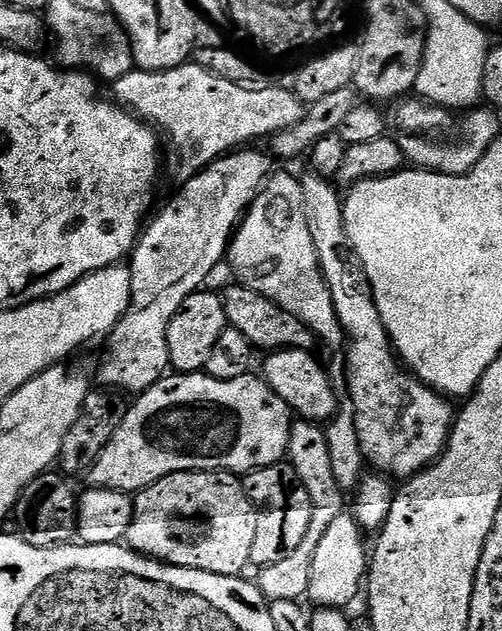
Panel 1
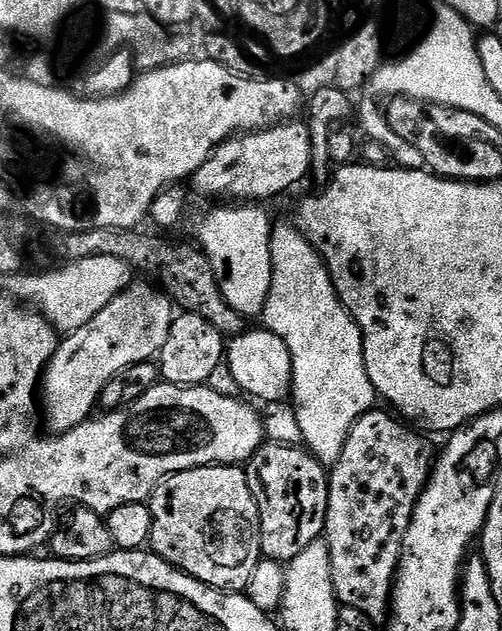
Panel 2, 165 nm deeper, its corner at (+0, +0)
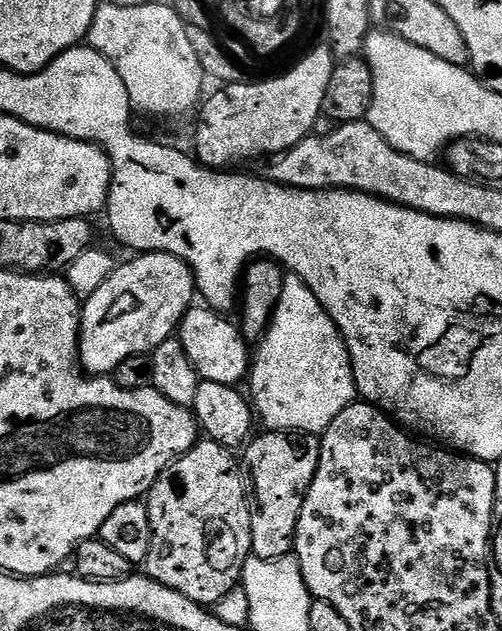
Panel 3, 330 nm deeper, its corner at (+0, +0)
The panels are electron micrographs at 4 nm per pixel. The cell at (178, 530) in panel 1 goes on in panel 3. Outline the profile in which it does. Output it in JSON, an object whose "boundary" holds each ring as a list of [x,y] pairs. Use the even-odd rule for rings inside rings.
{"boundary":[[[201,439],[154,481],[146,497],[152,541],[143,571],[195,604],[215,606],[226,598],[241,583],[244,564],[252,555],[246,476],[232,456],[233,449]]]}

